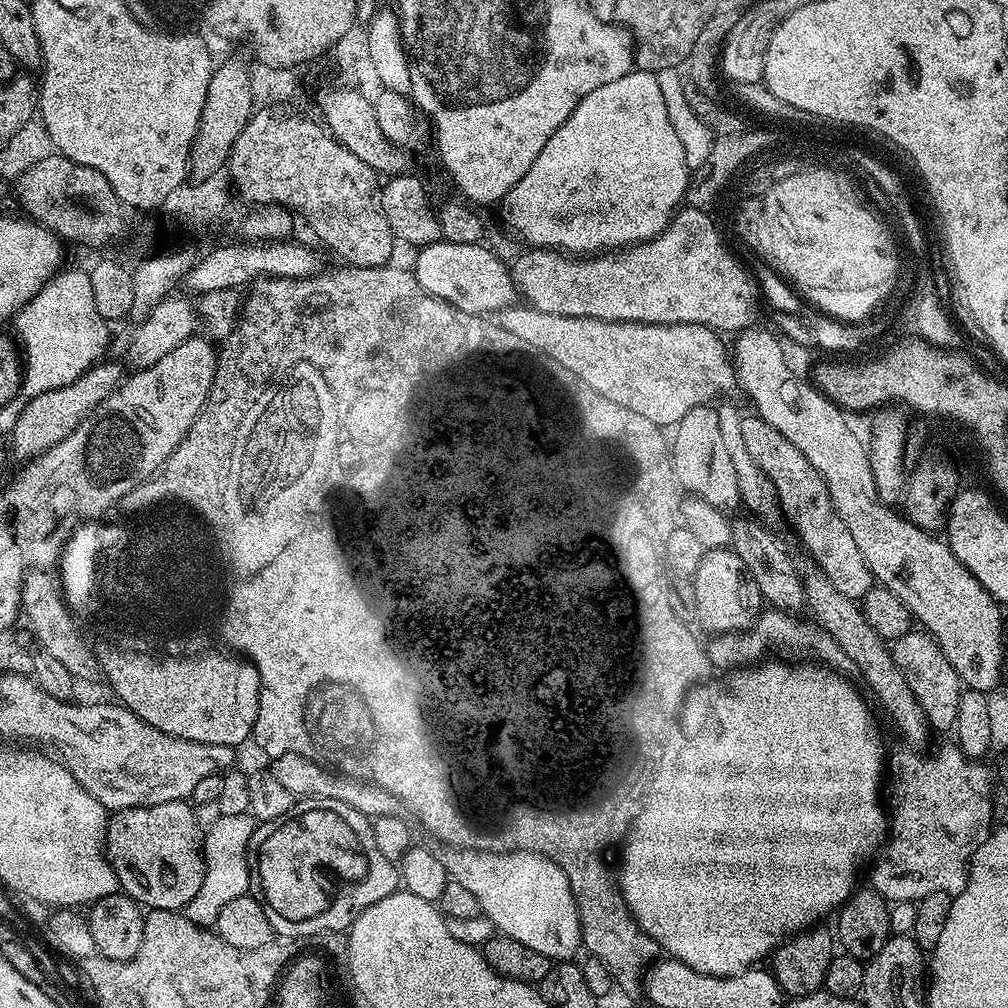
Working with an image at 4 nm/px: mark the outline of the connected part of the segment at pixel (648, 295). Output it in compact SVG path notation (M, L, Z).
M684 206L673 215L662 234L645 244L607 254L592 254L587 258L577 258L555 248L528 248L511 261L510 271L517 293L523 299L525 296L531 307L546 314L640 324L701 324L721 334L739 334L753 327L758 292L743 266L724 249L720 239L720 229L704 212Z

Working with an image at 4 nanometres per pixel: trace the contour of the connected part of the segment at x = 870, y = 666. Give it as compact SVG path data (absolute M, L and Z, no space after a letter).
M815 566L803 569L802 579L806 604L809 609L812 607L812 612L816 615L815 623L828 632L830 638L838 642L838 646L842 646L846 658L852 660L855 669L864 672L865 680L876 691L877 698L892 715L893 722L913 740L909 741L913 745L924 746L920 744L928 740L928 732L930 733L928 716L914 698L914 690L910 690L902 670L898 670L891 647L876 633L874 626L866 622L863 607L857 601L846 598L846 594L842 594L842 590L838 590L838 586L834 586L834 582L830 582L830 578L826 578L826 574Z

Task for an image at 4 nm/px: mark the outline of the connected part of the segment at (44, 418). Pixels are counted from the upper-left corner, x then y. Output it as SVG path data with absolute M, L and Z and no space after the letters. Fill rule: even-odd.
M97 362L70 386L50 390L46 394L40 394L38 398L27 401L16 423L10 428L11 455L13 457L16 455L20 462L34 460L58 442L66 439L107 396L120 387L126 372L123 372L119 366L120 364L116 362Z

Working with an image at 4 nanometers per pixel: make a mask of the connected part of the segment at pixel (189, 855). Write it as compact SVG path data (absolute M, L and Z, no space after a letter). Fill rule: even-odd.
M178 800L145 808L122 809L109 815L104 846L119 891L148 910L157 908L180 912L187 909L190 898L198 894L204 881L204 832L196 821L195 811L197 809L191 803Z

